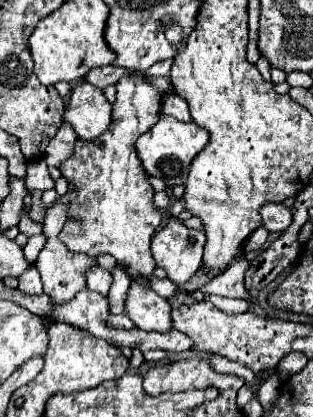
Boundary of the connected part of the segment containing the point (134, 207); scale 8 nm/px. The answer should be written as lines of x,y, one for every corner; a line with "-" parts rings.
141,73
121,79
117,83
117,103
113,105
113,121
109,129
99,139
93,141
77,139
75,153
59,167
61,173
67,177
67,181
71,181
79,189
79,195
69,207
69,217
75,217
77,221
67,219
63,231
59,233
59,239
71,251
87,253
91,257
97,257
99,253
113,255
119,263
127,263
127,267
131,267
131,271
127,271
131,281
143,283
143,287
147,289
151,287
149,277
155,271
155,261
151,257
149,243
153,233
161,225
161,211
153,205
153,187
147,183
147,175
139,159
139,153
135,149
135,143
139,135
143,135
151,125
159,121
159,97
155,93
157,91
153,91
153,87
147,81
143,81

